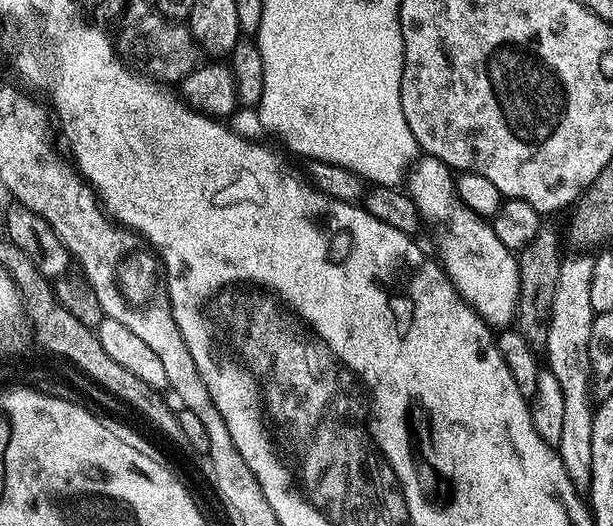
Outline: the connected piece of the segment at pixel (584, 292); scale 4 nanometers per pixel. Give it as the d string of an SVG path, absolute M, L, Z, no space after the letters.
M566 258L559 269L559 285L555 289L555 305L551 309L549 333L544 350L549 353L547 369L555 373L555 381L563 388L563 430L556 447L571 485L579 493L588 492L591 485L591 433L594 404L591 402L591 361L589 342L595 312L591 309L591 269L593 259Z

